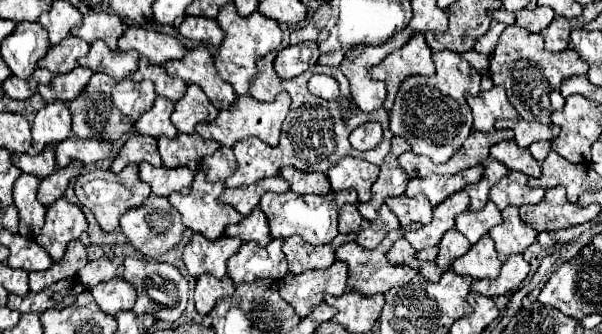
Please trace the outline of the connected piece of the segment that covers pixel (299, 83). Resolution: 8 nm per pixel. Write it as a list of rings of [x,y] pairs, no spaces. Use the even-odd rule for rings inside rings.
[[[277,50],[275,52],[269,52],[263,60],[257,62],[257,70],[259,70],[259,76],[253,80],[251,84],[251,96],[257,98],[259,101],[271,102],[275,99],[279,90],[287,90],[293,104],[291,104],[291,112],[289,112],[289,118],[285,120],[283,124],[283,130],[281,130],[281,144],[277,148],[271,148],[259,140],[241,140],[233,146],[233,154],[237,158],[237,170],[233,176],[229,176],[225,180],[227,186],[241,186],[241,184],[253,184],[261,178],[269,178],[269,176],[277,176],[279,170],[283,166],[293,166],[297,170],[303,170],[303,172],[327,172],[331,166],[335,166],[343,156],[355,156],[355,158],[363,158],[367,162],[373,162],[377,166],[381,166],[385,154],[389,154],[389,146],[391,146],[391,130],[389,130],[389,116],[385,114],[385,108],[379,108],[371,114],[365,114],[359,110],[359,114],[351,114],[351,120],[347,124],[341,122],[341,110],[349,106],[347,98],[351,96],[351,90],[349,90],[349,82],[347,78],[341,74],[339,68],[331,68],[331,66],[311,66],[307,72],[299,74],[297,78],[291,78],[291,80],[283,80],[277,76],[275,68],[273,68],[273,60],[277,56]],[[313,74],[329,74],[333,76],[337,82],[339,82],[339,98],[337,100],[321,100],[317,96],[313,96],[309,90],[307,90],[307,82]],[[365,122],[379,122],[383,126],[383,142],[377,146],[377,150],[369,150],[369,152],[359,152],[355,150],[351,144],[349,144],[349,134],[351,130],[363,126]]]

